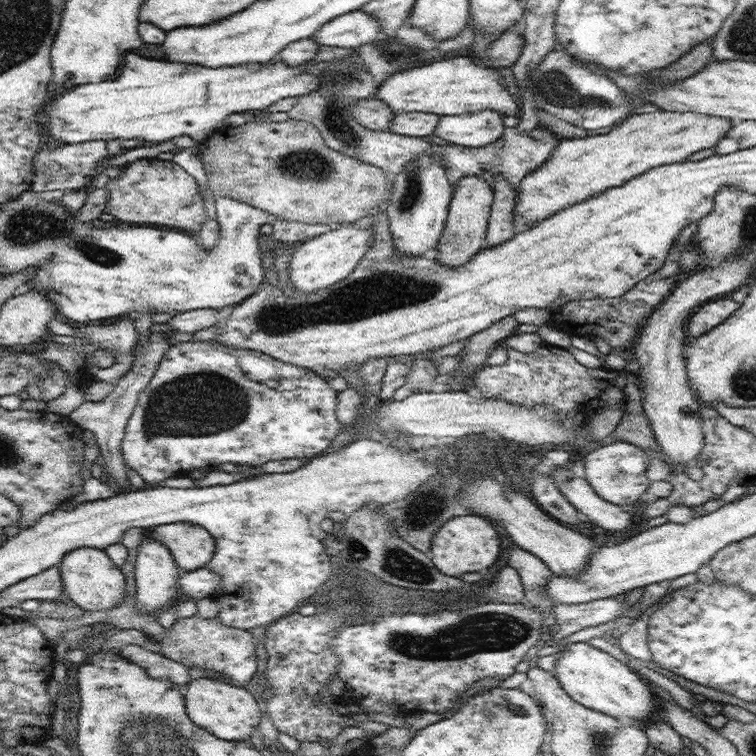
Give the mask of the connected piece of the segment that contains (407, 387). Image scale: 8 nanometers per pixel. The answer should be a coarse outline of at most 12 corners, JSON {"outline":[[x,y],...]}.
{"outline":[[430,351],[414,355],[405,384],[394,401],[429,392],[439,376],[440,360]]}

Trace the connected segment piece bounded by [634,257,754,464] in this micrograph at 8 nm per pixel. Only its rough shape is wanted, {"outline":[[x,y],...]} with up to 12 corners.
{"outline":[[754,270],[685,275],[634,343],[648,428],[678,464],[705,442],[682,352],[691,315]]}

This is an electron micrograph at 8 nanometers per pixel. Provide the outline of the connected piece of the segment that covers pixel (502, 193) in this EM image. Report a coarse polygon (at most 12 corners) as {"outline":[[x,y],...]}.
{"outline":[[494,177],[483,250],[514,235],[516,194],[510,182]]}

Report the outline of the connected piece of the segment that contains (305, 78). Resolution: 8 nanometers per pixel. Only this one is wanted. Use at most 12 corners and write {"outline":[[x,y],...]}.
{"outline":[[130,50],[44,108],[56,142],[186,134],[318,90],[330,62],[232,68]]}

